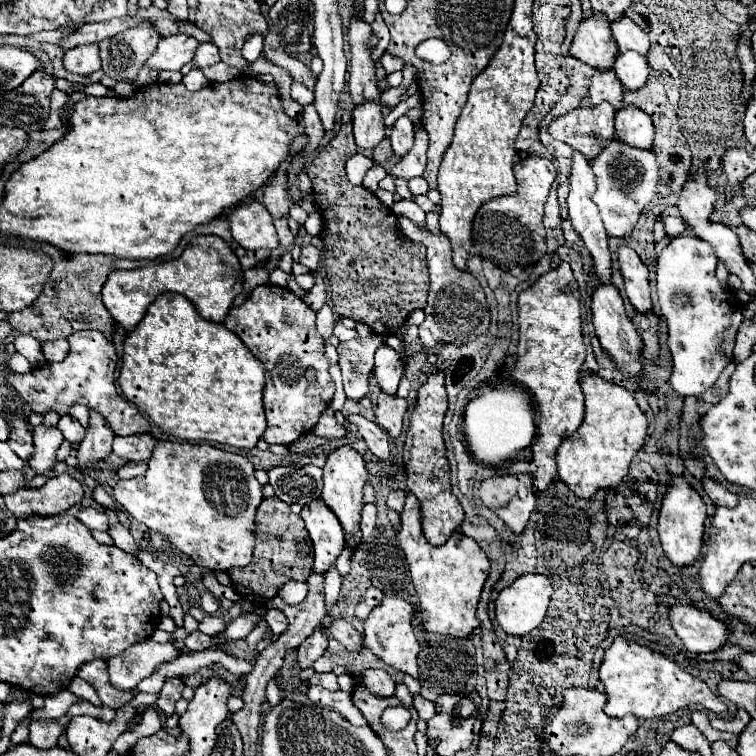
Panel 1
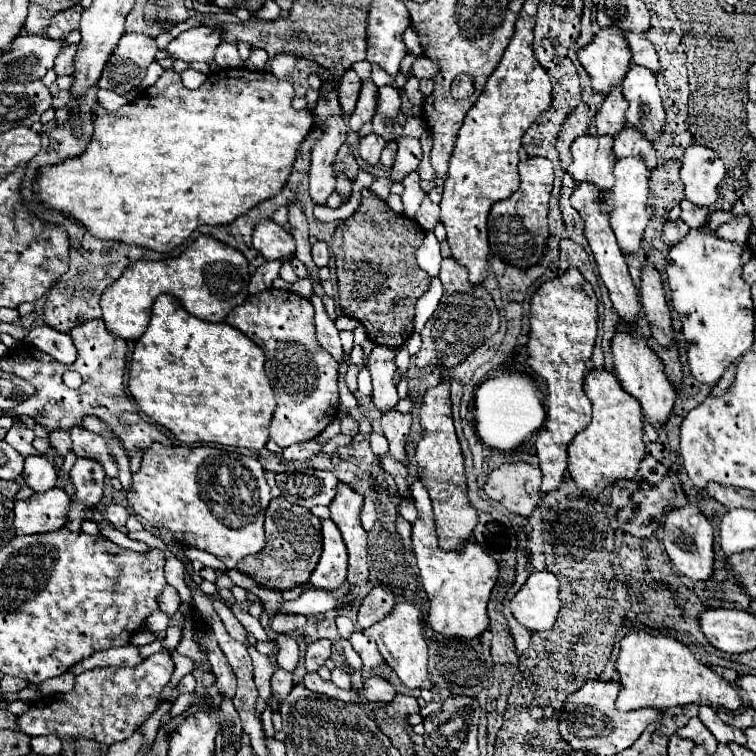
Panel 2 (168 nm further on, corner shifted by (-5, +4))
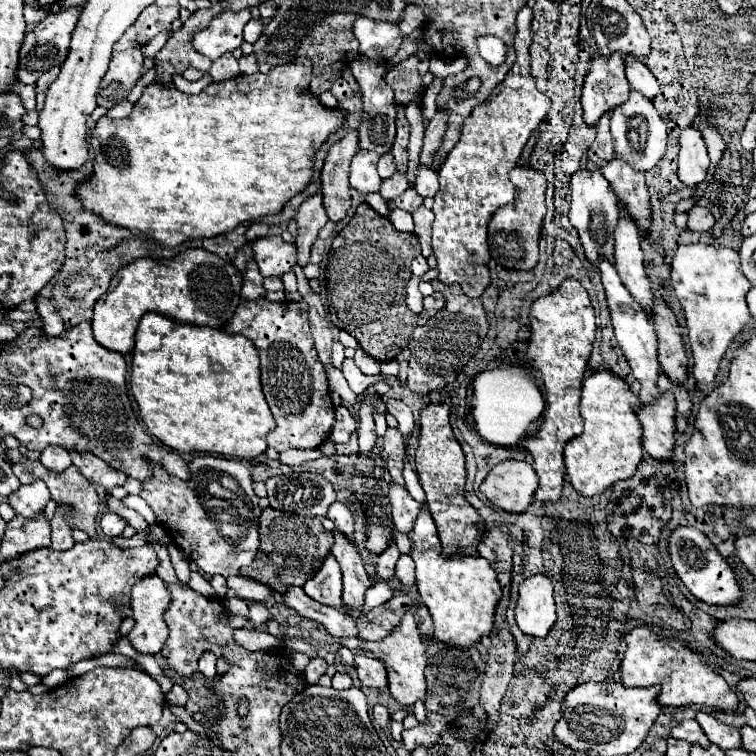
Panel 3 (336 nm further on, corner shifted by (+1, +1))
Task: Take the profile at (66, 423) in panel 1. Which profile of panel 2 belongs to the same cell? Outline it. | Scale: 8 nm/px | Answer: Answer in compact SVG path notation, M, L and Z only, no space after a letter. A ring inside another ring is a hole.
M76 424L74 428L70 428L70 434L72 434L72 450L76 452L76 456L86 456L86 458L98 458L102 464L104 464L104 470L106 470L106 476L110 478L116 478L118 474L118 466L114 462L114 458L110 456L108 448L106 448L106 442L102 440L102 436L94 434L94 432L88 432L84 426Z

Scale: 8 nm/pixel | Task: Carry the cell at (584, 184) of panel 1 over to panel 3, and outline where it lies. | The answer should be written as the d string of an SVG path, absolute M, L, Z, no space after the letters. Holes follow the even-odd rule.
M600 261L600 277L602 277L602 283L604 283L606 297L608 297L608 307L610 307L610 315L612 315L614 335L618 339L618 345L622 347L622 353L628 359L632 375L640 383L638 397L642 399L642 403L652 405L652 403L656 403L660 399L660 391L658 391L656 381L658 381L658 375L662 373L662 367L660 367L660 361L658 361L658 337L656 337L654 325L644 315L640 305L636 305L636 301L632 299L628 289L620 283L620 277L616 275L616 269L608 261Z

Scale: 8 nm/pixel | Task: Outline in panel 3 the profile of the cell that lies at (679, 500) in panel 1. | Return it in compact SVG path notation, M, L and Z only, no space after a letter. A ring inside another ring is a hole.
M678 527L670 535L668 545L670 545L672 565L678 577L696 599L708 605L718 605L718 607L738 605L738 601L742 599L742 589L736 581L736 575L732 567L726 563L726 559L718 553L718 549L710 543L710 539L702 531L698 531L696 527Z

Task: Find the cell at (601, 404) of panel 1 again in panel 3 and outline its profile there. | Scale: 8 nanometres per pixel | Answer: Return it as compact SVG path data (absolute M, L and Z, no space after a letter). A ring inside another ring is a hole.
M596 371L584 379L580 401L584 433L570 439L564 451L566 473L580 495L594 497L612 483L634 475L642 461L642 425L636 417L638 405L640 399L632 393L630 385L612 371Z

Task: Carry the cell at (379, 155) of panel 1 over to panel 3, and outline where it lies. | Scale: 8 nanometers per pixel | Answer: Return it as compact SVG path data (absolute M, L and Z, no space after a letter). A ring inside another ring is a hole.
M392 153L382 155L380 161L378 161L378 173L380 173L380 177L382 177L382 179L390 179L390 177L394 175L394 171L396 171L396 165L394 165Z

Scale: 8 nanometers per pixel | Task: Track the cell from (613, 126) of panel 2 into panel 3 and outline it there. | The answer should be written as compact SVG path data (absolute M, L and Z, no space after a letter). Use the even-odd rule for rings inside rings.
M604 115L604 119L600 119L600 123L596 125L598 133L596 133L596 141L588 151L588 169L600 169L606 163L610 163L616 153L612 151L612 135L610 135L610 115Z

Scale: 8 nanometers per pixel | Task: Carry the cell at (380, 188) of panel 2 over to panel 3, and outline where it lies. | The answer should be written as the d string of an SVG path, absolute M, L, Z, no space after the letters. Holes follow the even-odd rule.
M364 195L364 203L366 205L370 205L378 215L382 215L382 217L388 217L388 205L386 205L386 201L382 199L382 195Z

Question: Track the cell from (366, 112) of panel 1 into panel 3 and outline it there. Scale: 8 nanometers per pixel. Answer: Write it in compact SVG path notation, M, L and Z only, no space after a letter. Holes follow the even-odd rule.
M358 151L358 155L352 159L352 169L350 169L350 185L352 189L360 193L378 193L380 191L380 175L376 173L376 163L378 155L372 151Z

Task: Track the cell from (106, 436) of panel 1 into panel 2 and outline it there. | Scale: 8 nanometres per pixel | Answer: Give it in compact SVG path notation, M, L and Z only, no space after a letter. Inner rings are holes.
M78 458L74 468L70 470L70 478L76 488L76 498L72 500L66 528L78 530L84 520L84 508L92 508L102 498L102 486L106 472L98 460Z

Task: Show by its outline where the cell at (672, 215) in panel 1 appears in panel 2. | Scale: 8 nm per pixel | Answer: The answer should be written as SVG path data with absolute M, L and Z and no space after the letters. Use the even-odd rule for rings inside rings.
M682 200L680 202L680 208L682 208L682 220L690 226L690 228L702 228L706 224L706 218L708 218L708 208L700 208L696 204L690 204L688 200Z

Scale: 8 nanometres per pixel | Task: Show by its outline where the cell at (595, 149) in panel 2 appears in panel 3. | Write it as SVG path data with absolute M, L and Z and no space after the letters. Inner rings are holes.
M580 169L572 175L572 201L570 201L570 223L580 235L586 259L598 271L598 261L606 259L614 265L614 229L618 225L620 209L616 203L616 195L612 193L608 181L602 177L602 171Z

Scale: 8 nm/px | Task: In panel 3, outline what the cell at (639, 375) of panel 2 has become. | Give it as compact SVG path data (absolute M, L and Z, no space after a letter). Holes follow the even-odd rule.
M662 395L658 403L652 407L642 405L638 409L638 419L644 429L642 447L644 451L658 459L658 461L670 461L674 451L674 417L676 417L676 401L672 395Z

